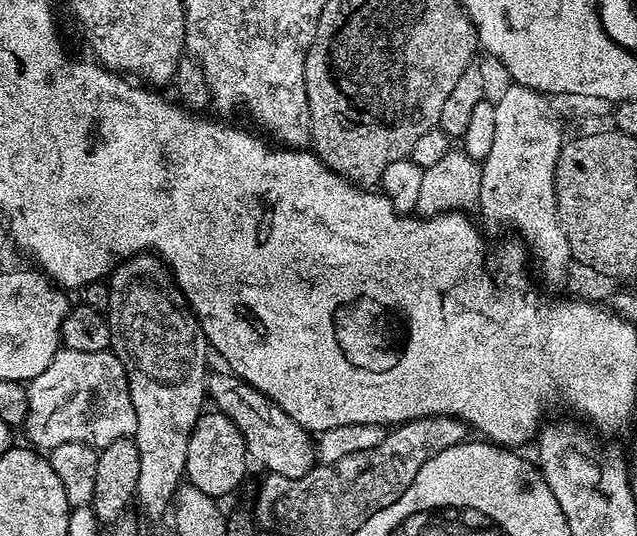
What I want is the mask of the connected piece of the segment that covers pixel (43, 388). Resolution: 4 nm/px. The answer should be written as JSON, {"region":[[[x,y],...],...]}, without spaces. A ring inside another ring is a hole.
{"region":[[[60,348],[55,358],[27,385],[29,411],[27,437],[39,451],[61,447],[61,443],[85,443],[104,449],[113,439],[134,437],[137,415],[129,395],[129,383],[121,359],[110,351],[90,353]]]}

